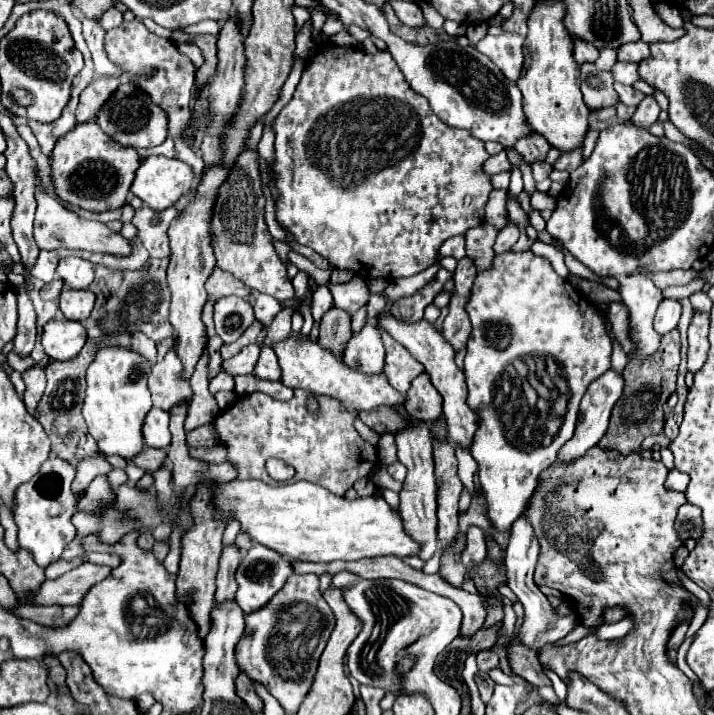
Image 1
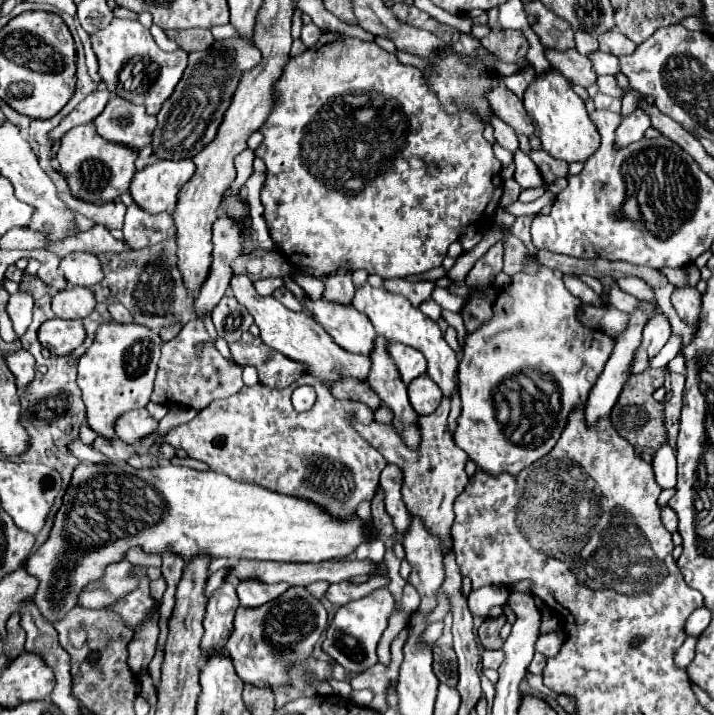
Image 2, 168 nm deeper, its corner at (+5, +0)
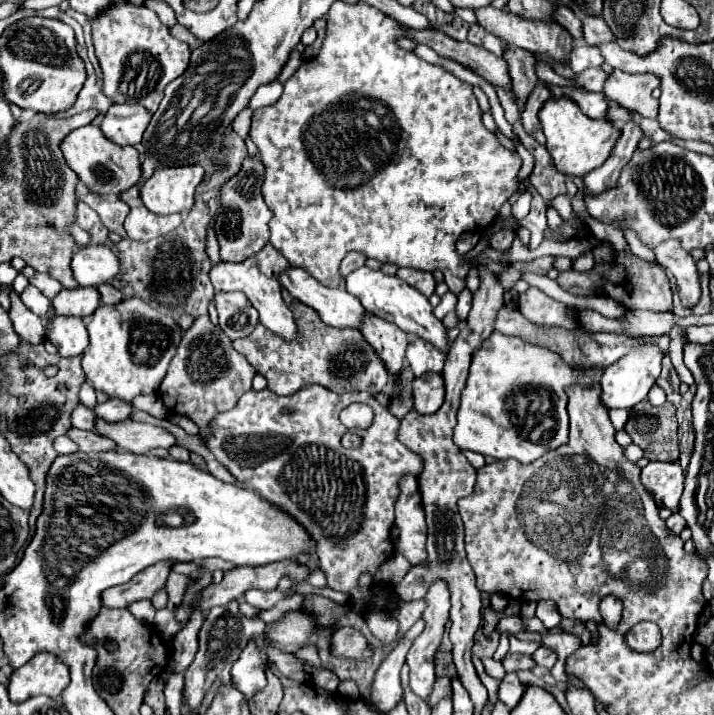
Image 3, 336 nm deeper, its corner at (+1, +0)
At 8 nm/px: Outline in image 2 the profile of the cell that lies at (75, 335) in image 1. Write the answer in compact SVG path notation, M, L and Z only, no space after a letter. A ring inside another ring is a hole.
M49 319L39 329L39 341L45 349L49 349L53 355L69 355L73 349L77 349L85 339L85 329L79 319L67 321L67 319Z

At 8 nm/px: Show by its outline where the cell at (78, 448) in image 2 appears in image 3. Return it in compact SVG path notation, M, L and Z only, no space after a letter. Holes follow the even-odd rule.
M63 435L63 437L57 437L57 439L55 439L55 451L57 451L59 455L71 455L71 453L77 453L79 447L77 447L67 435Z

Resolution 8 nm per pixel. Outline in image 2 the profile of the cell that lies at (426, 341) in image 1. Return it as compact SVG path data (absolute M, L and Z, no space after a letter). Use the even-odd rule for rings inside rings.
M369 283L361 285L361 287L355 291L351 303L371 319L371 323L373 323L377 335L383 335L383 337L387 337L389 341L399 341L399 343L403 343L403 345L409 345L409 347L413 347L413 349L423 351L425 357L427 357L427 363L429 363L429 365L427 365L429 377L439 385L439 389L443 391L443 395L451 397L453 389L457 387L457 365L459 365L459 361L457 361L455 351L453 351L453 349L447 345L447 341L443 339L443 333L441 333L437 321L429 319L425 313L421 313L421 309L413 307L407 297L397 295L397 293L389 293L389 291L383 289L383 287L375 289L375 287L371 287Z

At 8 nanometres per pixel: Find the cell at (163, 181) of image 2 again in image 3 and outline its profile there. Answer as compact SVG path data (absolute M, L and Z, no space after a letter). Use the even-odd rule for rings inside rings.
M201 165L157 169L141 187L143 205L155 215L173 215L193 207L197 185L203 181Z

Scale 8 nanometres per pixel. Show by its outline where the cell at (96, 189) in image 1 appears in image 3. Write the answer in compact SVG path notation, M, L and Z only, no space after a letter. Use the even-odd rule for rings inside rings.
M85 125L67 135L61 143L67 165L77 173L79 181L97 195L121 195L141 179L141 159L135 147L121 147L109 141L99 127Z

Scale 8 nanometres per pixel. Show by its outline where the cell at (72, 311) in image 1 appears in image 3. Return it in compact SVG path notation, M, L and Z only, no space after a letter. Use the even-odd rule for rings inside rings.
M95 287L61 289L61 293L51 301L57 315L89 317L99 307L99 291Z

